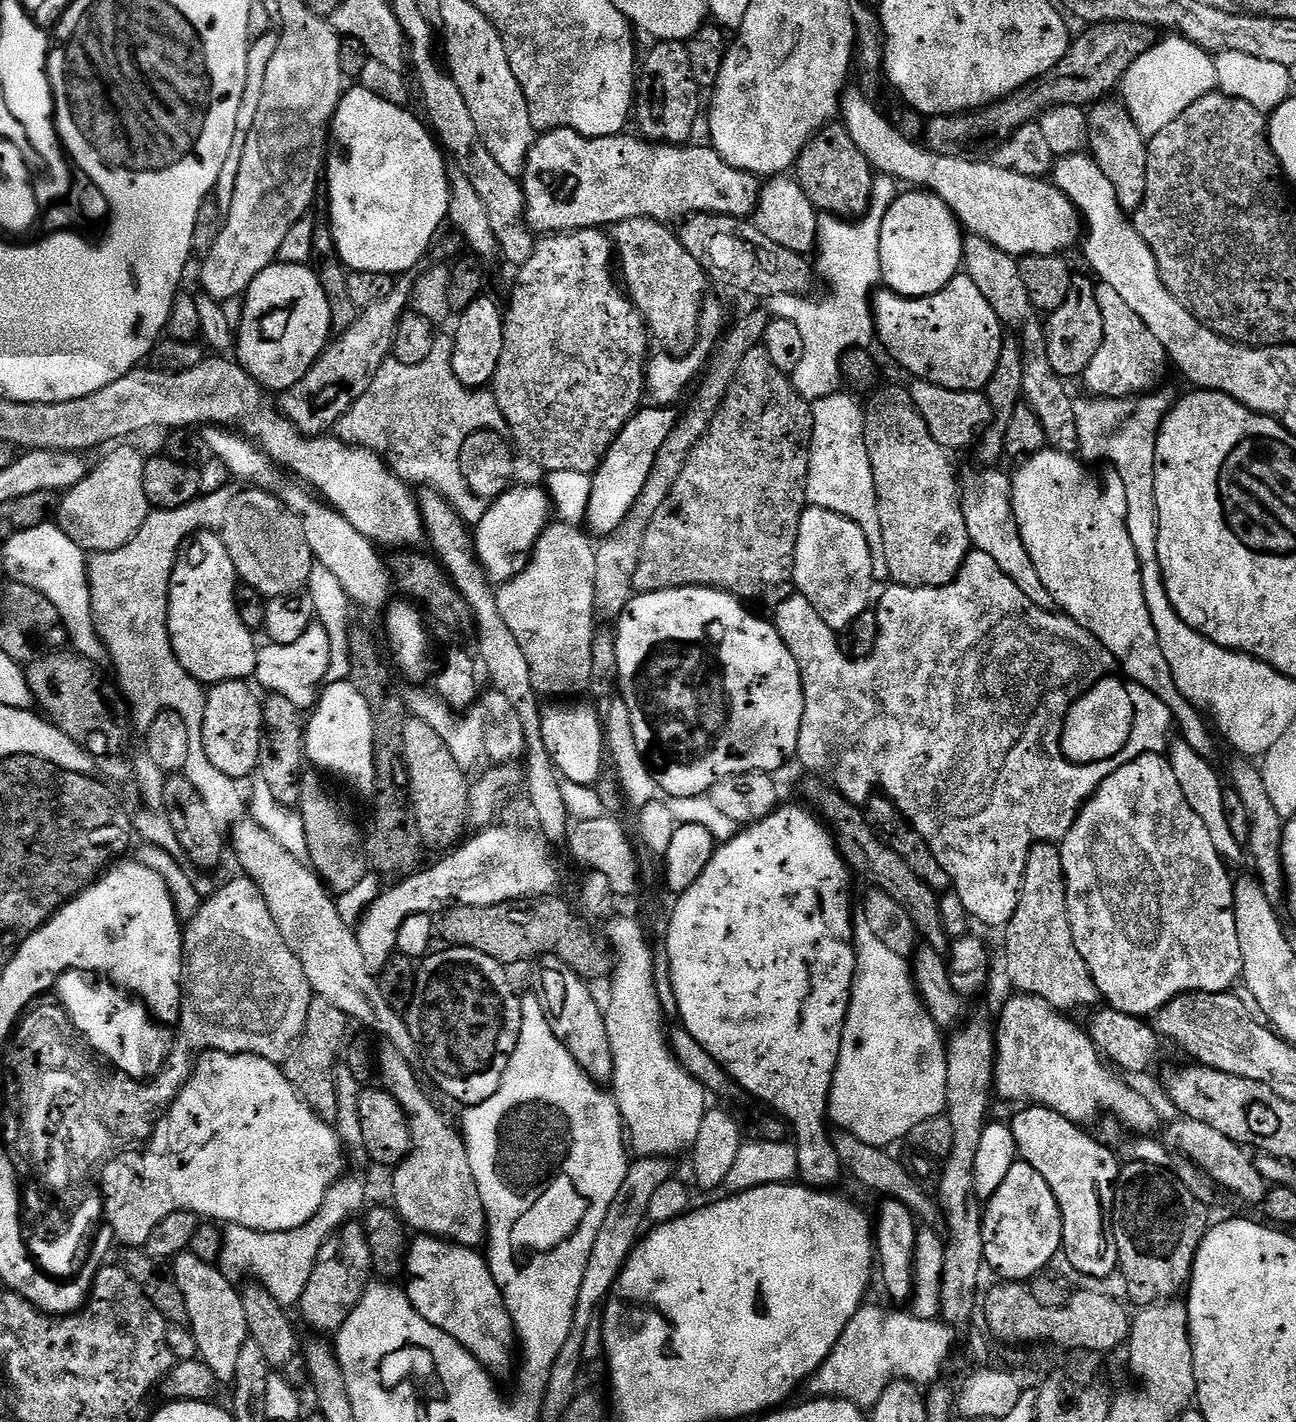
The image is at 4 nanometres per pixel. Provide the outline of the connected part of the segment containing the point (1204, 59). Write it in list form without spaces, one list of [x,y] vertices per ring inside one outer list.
[[[1179,34],[1167,38],[1169,40],[1153,43],[1145,50],[1126,70],[1122,81],[1122,103],[1146,138],[1170,126],[1170,122],[1174,122],[1186,106],[1194,106],[1198,98],[1217,91],[1215,59]]]

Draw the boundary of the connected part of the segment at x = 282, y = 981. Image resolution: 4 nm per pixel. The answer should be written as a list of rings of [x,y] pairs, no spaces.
[[[240,874],[237,880],[224,884],[212,897],[201,903],[198,914],[187,921],[183,929],[184,934],[184,983],[178,1009],[178,1029],[184,1035],[184,1040],[192,1048],[203,1050],[206,1046],[218,1046],[218,1052],[228,1052],[232,1056],[261,1056],[263,1060],[283,1062],[288,1059],[288,1053],[296,1047],[300,1035],[304,1033],[306,1026],[306,1014],[310,1010],[310,1002],[314,995],[310,982],[306,978],[306,970],[302,970],[302,962],[294,958],[294,950],[286,946],[282,934],[278,930],[278,922],[270,914],[270,906],[266,906],[266,898],[262,898],[262,890],[250,877]]]

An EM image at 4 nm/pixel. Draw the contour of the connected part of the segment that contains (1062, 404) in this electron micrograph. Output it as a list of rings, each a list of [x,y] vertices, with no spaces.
[[[973,236],[964,237],[963,271],[982,290],[986,302],[994,306],[994,314],[998,314],[1005,329],[1012,328],[1022,341],[1024,362],[1022,372],[1023,399],[1028,407],[1038,414],[1038,422],[1042,422],[1042,430],[1046,430],[1048,448],[1069,454],[1079,453],[1080,439],[1076,425],[1076,400],[1068,393],[1065,381],[1050,366],[1048,353],[1048,333],[1041,317],[1038,315],[1034,302],[1026,290],[1026,282],[1022,282],[1022,270],[1019,259],[994,246],[994,242],[986,242],[986,238]]]

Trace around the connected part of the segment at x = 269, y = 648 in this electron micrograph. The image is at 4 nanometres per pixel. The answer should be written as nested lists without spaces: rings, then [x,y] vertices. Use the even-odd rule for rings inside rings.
[[[314,622],[293,644],[265,643],[256,653],[255,683],[265,693],[277,692],[282,698],[294,702],[302,710],[315,708],[316,701],[325,683],[330,664],[330,636],[320,623]]]

